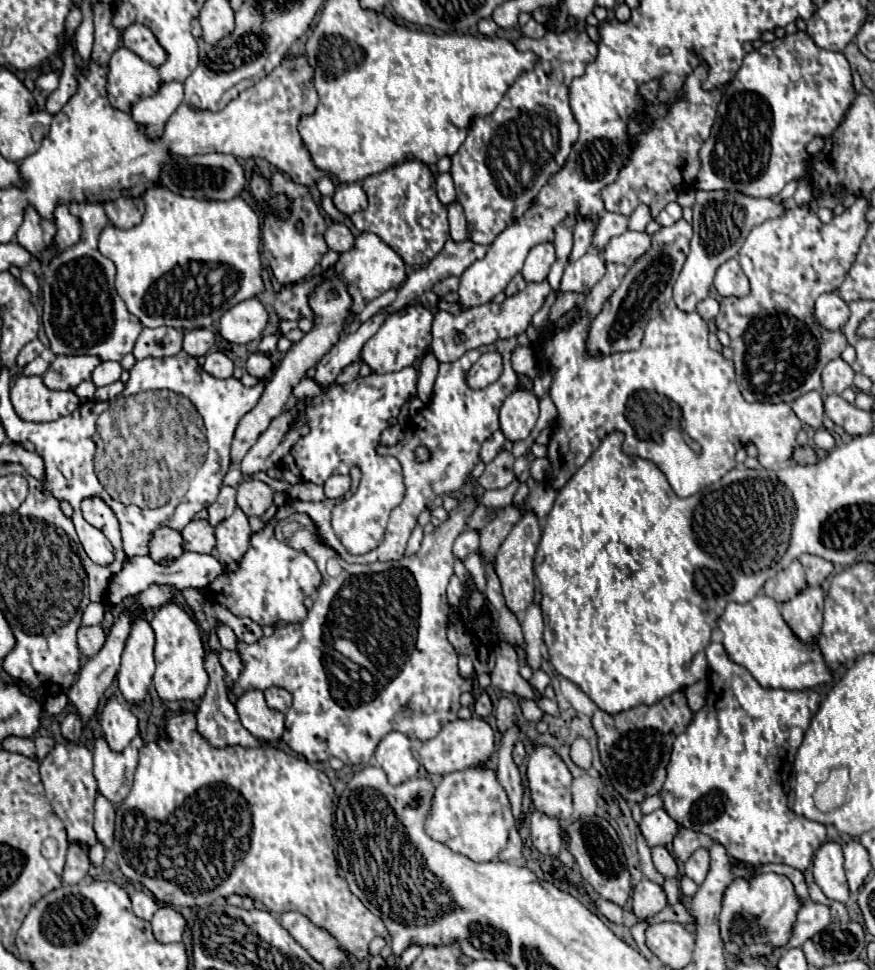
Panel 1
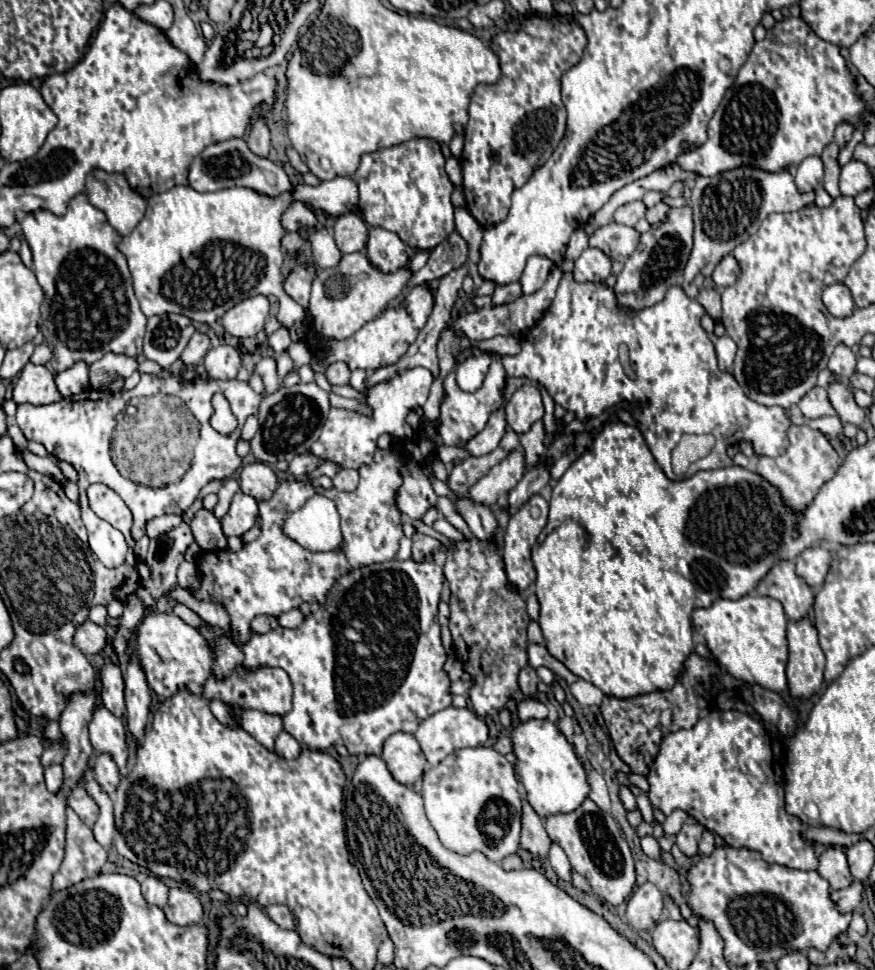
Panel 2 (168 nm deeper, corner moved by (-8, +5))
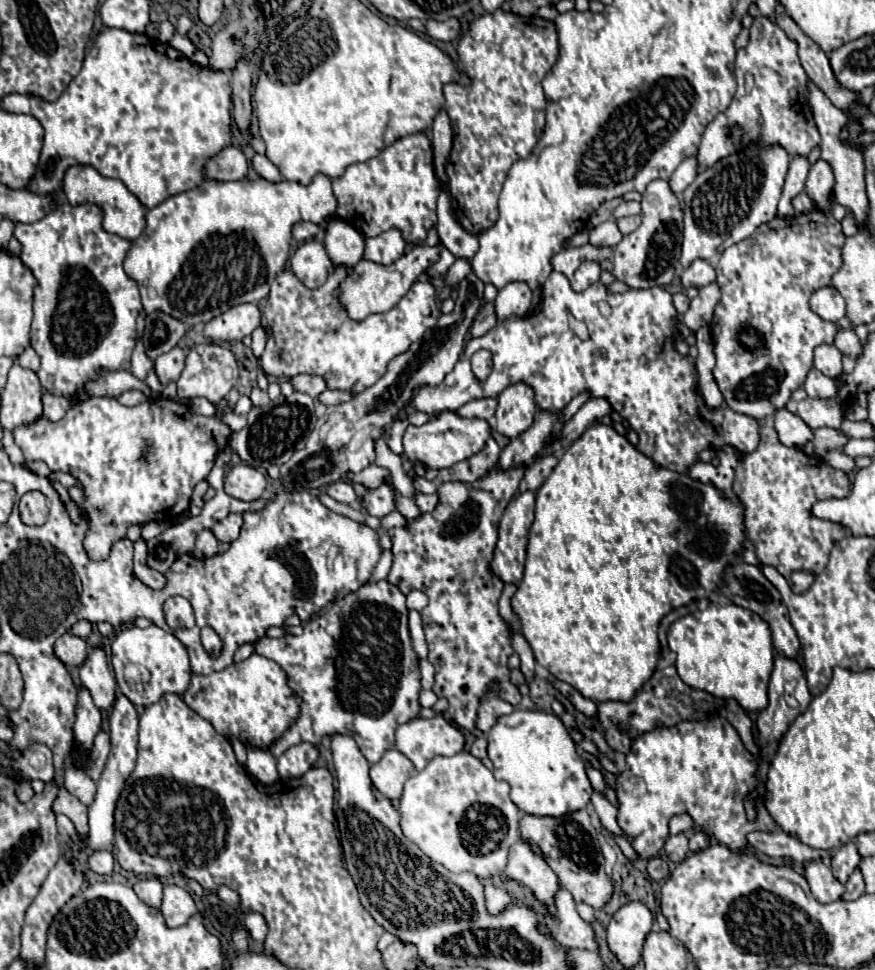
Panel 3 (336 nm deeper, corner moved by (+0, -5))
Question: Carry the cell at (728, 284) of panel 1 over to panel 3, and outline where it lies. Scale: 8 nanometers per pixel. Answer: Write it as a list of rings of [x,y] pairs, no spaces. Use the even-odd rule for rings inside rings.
[[[696,260],[696,262],[692,262],[692,266],[684,268],[684,272],[680,274],[680,280],[682,280],[682,286],[684,288],[688,288],[688,286],[702,288],[708,282],[714,282],[716,280],[716,272],[714,272],[714,268],[708,262]]]

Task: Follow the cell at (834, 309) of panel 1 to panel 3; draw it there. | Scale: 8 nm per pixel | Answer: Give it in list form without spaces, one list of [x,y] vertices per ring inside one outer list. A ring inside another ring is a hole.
[[[824,286],[810,296],[810,308],[828,322],[838,322],[846,314],[846,302],[834,286]]]

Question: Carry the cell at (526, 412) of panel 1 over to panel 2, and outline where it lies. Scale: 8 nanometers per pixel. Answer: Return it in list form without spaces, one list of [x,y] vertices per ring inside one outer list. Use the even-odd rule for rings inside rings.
[[[532,384],[520,386],[506,402],[506,422],[516,434],[524,434],[530,426],[544,416],[540,390]]]

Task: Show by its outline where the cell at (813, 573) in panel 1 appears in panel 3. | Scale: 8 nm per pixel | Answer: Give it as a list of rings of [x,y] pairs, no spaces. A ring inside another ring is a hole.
[[[794,572],[788,578],[788,584],[790,584],[790,588],[792,588],[794,594],[802,594],[802,592],[806,592],[810,588],[812,580],[814,580],[814,576],[810,572]]]

